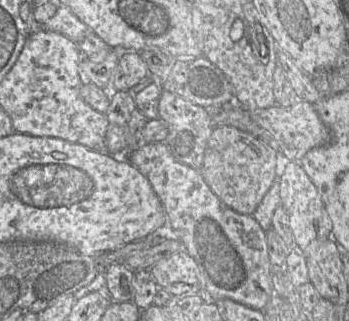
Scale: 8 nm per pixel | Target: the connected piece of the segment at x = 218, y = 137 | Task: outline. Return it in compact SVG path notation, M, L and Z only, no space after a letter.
M215 126L199 171L225 206L253 215L276 179L276 166L277 152L258 138L232 126Z

